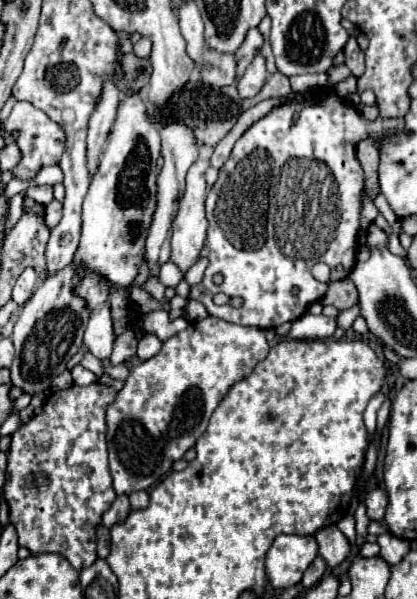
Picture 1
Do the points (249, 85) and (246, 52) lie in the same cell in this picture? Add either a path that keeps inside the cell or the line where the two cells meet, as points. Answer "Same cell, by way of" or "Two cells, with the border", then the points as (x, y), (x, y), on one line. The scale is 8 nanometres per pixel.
Two cells, with the border (237, 81), (243, 76), (243, 73), (247, 70), (247, 67), (251, 65), (253, 59), (255, 58), (255, 55), (258, 55), (261, 52)

